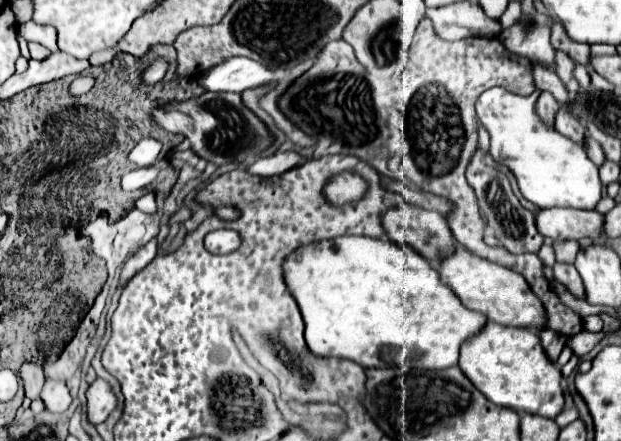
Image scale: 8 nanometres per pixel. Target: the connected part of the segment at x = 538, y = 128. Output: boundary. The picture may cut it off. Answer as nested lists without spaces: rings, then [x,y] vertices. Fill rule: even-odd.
[[[491,88],[477,100],[477,116],[491,136],[491,156],[497,164],[503,164],[515,176],[523,198],[539,208],[579,208],[593,210],[601,200],[601,180],[597,166],[587,158],[585,148],[567,136],[561,136],[547,126],[537,110],[535,102],[539,92],[531,96],[515,96],[505,88]]]

